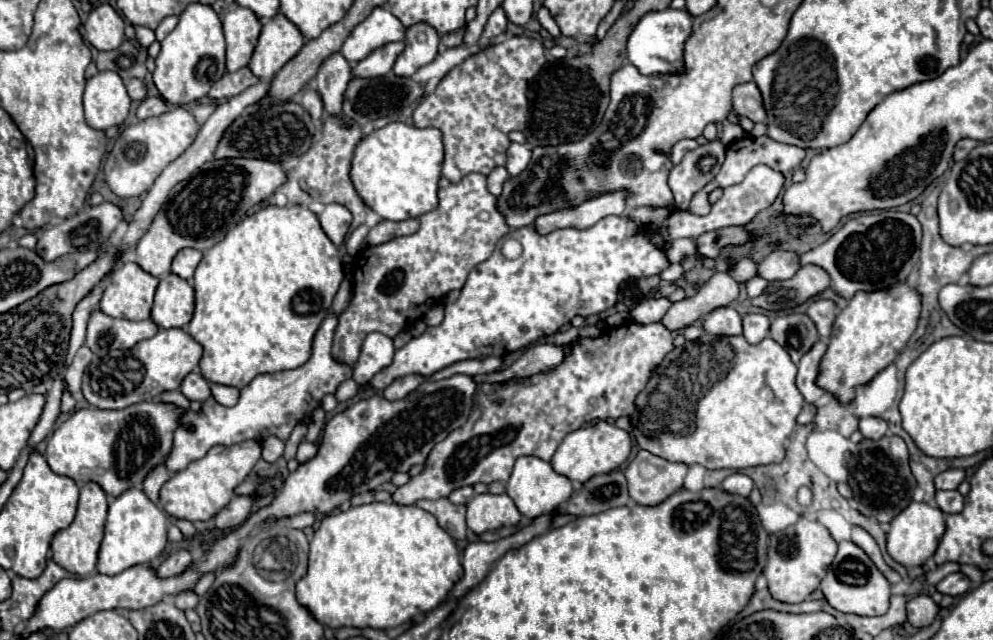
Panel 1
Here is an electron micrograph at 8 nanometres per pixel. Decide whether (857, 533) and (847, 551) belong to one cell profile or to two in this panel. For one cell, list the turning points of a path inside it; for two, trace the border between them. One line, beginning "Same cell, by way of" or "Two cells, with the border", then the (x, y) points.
Two cells, with the border (851, 541), (866, 552), (868, 558), (874, 562), (876, 568), (880, 570), (891, 584)

